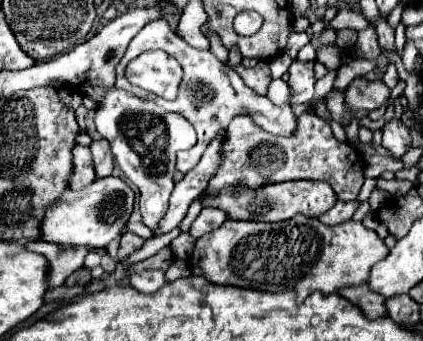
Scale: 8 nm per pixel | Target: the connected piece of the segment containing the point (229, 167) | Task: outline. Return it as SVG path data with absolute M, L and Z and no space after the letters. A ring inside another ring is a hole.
M305 112L297 119L297 129L290 137L278 138L264 132L248 116L236 116L228 126L228 140L224 142L224 160L216 176L208 184L208 192L218 192L226 186L244 184L248 188L260 188L264 184L284 182L284 180L322 180L328 182L338 200L356 200L362 184L362 162L356 150L348 142L334 138L330 124L326 120Z

